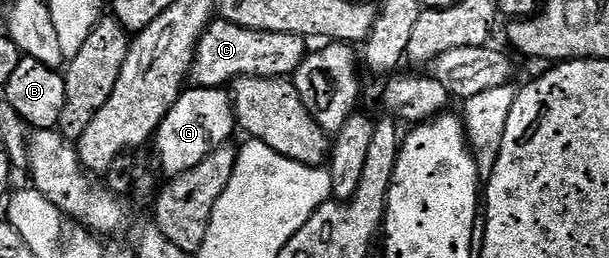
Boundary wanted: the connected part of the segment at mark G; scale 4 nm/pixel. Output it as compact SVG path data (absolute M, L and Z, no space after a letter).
M190 87L180 94L178 102L160 123L158 132L152 138L152 146L158 152L159 167L166 172L167 178L172 178L196 167L204 155L227 144L234 131L236 132L236 120L231 94L225 88Z

